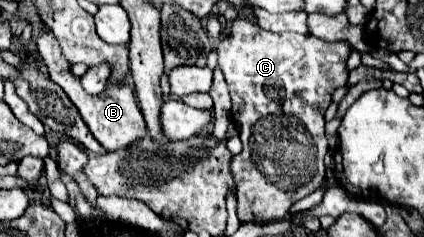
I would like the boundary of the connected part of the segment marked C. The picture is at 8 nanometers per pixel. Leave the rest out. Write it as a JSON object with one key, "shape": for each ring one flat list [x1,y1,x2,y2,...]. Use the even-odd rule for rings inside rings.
{"shape":[[244,19,234,21,230,35,218,43,218,67,224,73,232,97,230,115,240,127,240,139,244,145,242,153,234,155,230,161,230,171,238,193,240,221,282,221,288,217,292,203,322,187,324,155,328,151,328,139,324,133,324,111,332,103,332,91,338,87,346,87,348,55,348,41,330,43,312,35,302,37,298,33,270,33,256,23],[266,161,270,161,272,167,266,167]]}

